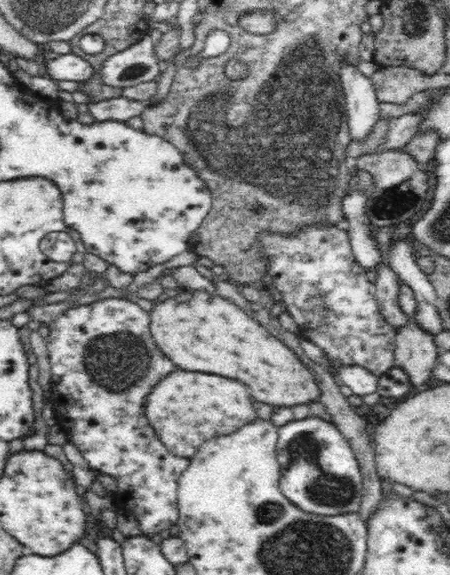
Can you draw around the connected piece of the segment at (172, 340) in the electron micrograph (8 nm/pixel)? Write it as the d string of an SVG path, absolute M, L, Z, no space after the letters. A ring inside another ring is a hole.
M203 289L180 290L180 294L169 297L162 301L153 301L153 307L148 311L149 331L157 347L165 353L177 367L185 371L201 371L201 373L217 373L229 379L241 381L251 399L260 403L269 404L273 407L285 405L305 404L309 399L319 399L319 390L313 383L313 372L288 348L287 345L279 343L279 340L268 332L257 320L253 319L245 310L241 309L231 300L211 294Z

